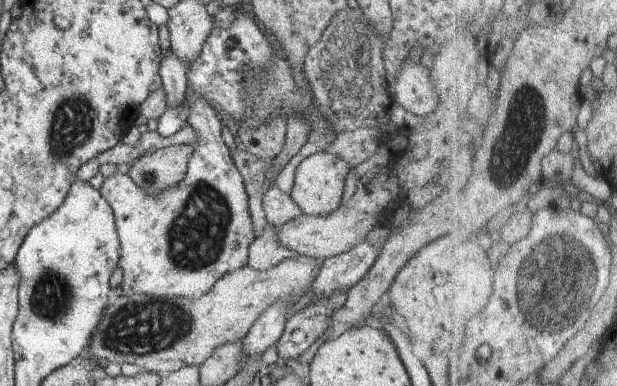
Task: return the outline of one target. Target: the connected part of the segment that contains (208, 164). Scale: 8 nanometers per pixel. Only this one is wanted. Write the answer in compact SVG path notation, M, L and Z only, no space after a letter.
M195 94L190 95L190 110L188 114L188 125L190 125L196 133L199 135L197 144L193 145L194 152L190 157L187 171L179 183L174 186L163 188L161 191L155 190L154 192L148 192L145 188L138 186L129 177L129 174L123 174L122 172L116 172L115 174L104 179L101 188L98 189L99 193L108 201L111 206L114 222L117 228L117 235L120 241L118 266L123 271L123 282L121 284L124 291L124 295L131 294L143 294L152 298L189 298L199 299L202 295L207 295L213 286L224 275L237 271L239 268L248 265L248 251L250 245L255 239L255 230L253 223L251 222L251 215L249 214L249 197L244 186L244 180L239 173L237 166L233 163L233 158L230 154L230 149L225 145L223 138L221 137L221 128L224 124L221 123L219 117L217 117L217 111L211 106L205 98L197 96Z

